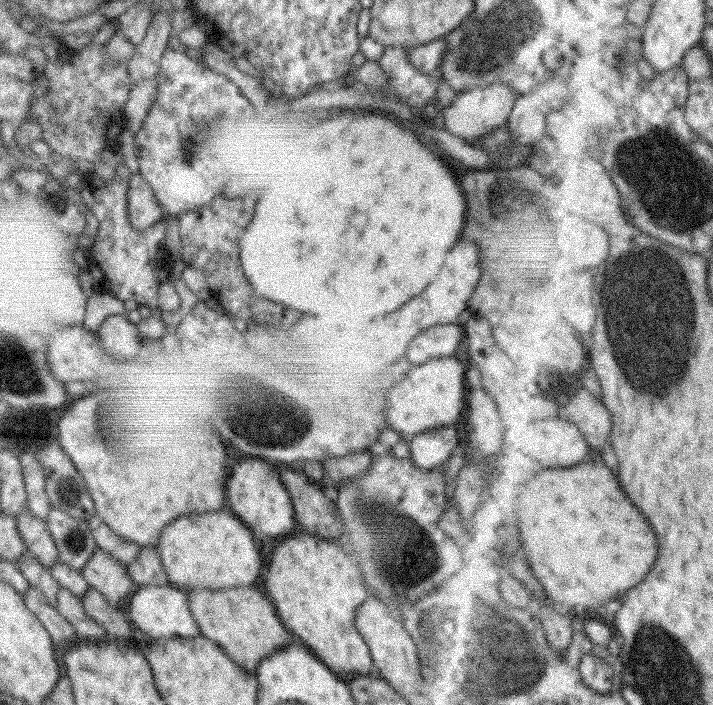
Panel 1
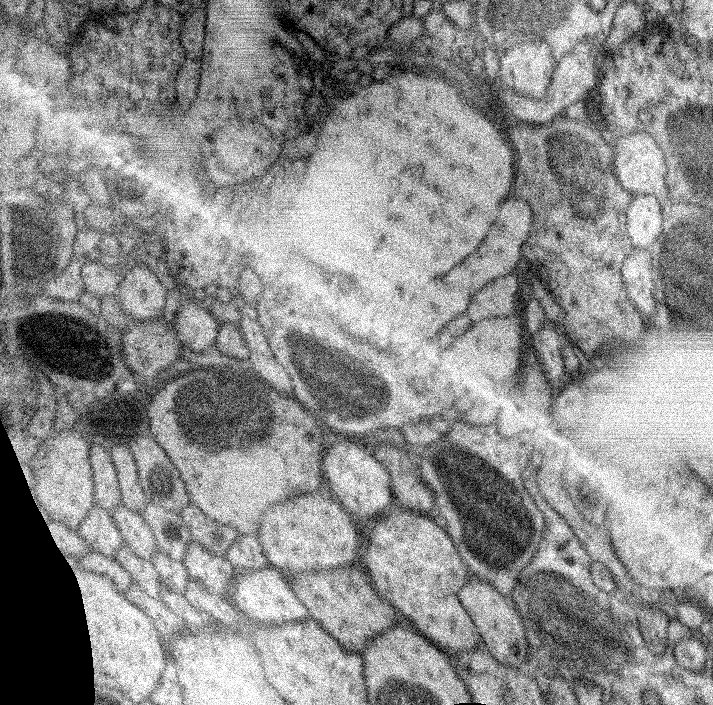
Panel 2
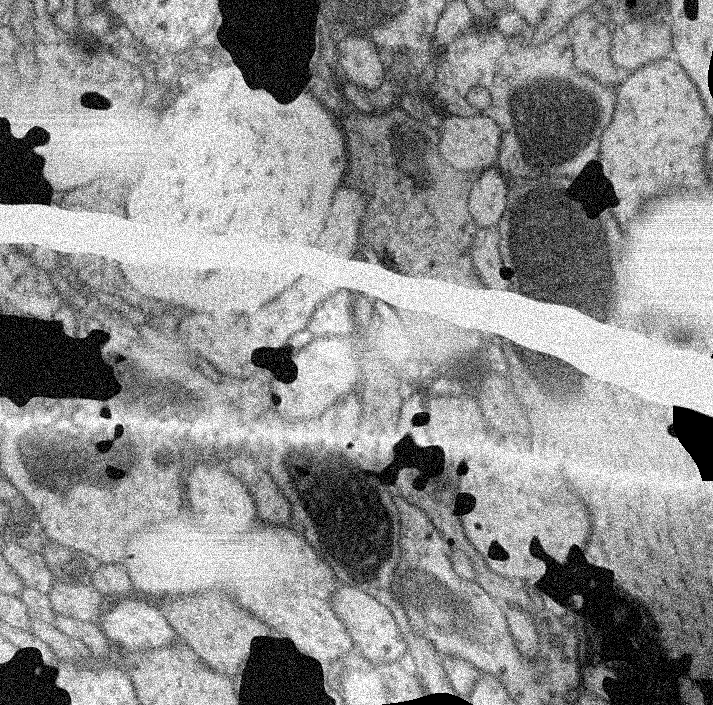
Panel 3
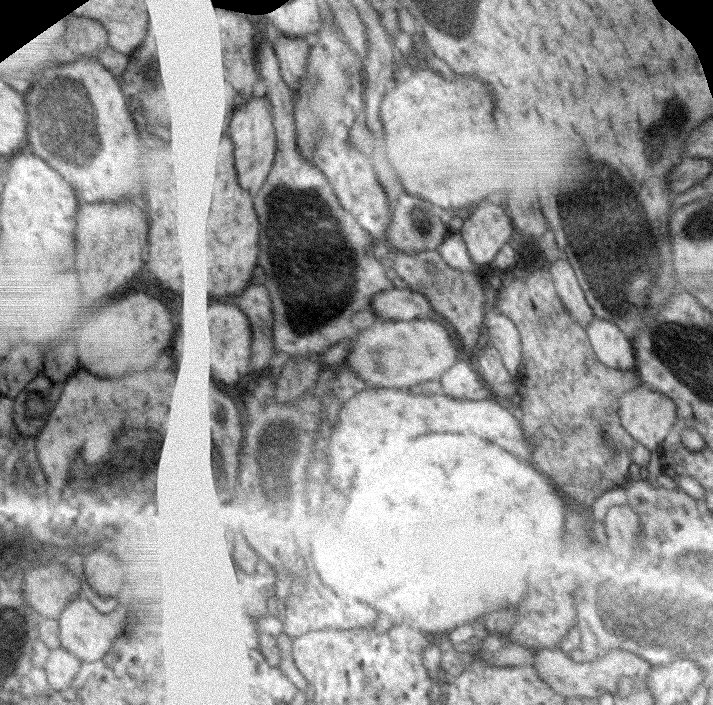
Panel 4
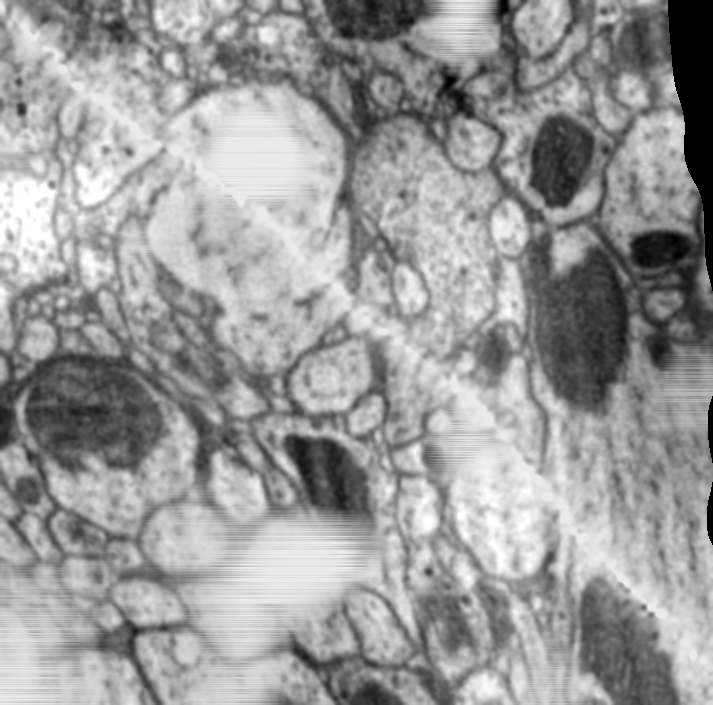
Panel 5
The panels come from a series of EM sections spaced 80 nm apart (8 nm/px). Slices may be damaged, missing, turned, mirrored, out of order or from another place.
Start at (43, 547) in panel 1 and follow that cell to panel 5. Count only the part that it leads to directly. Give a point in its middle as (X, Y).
(8, 542)

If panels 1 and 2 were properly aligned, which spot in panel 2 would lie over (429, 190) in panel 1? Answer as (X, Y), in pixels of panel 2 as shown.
(483, 142)

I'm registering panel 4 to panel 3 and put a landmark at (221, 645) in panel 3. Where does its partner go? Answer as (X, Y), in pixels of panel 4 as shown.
(100, 244)

